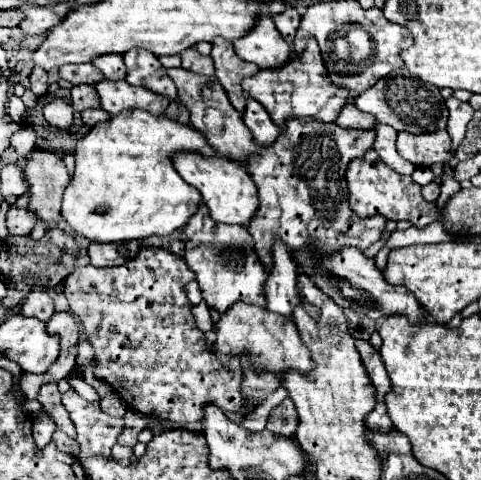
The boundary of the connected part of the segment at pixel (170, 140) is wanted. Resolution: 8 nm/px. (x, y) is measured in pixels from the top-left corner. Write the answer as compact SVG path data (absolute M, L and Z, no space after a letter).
M126 109L110 121L94 125L76 145L76 169L64 191L62 219L78 235L94 243L132 239L142 241L150 235L170 235L172 231L184 227L188 219L198 211L200 195L178 175L174 165L170 163L170 155L176 151L200 151L202 155L214 155L214 149L206 143L200 131L162 115L154 117L142 109Z

